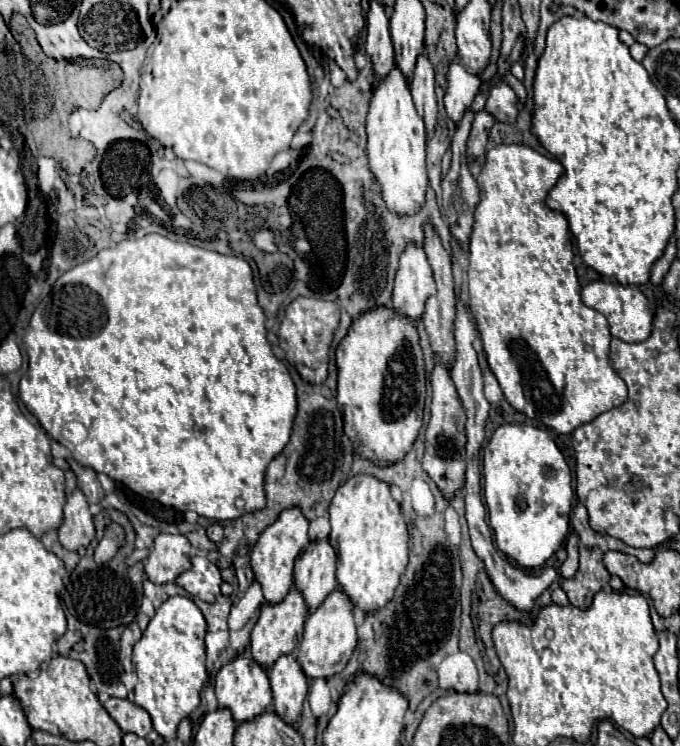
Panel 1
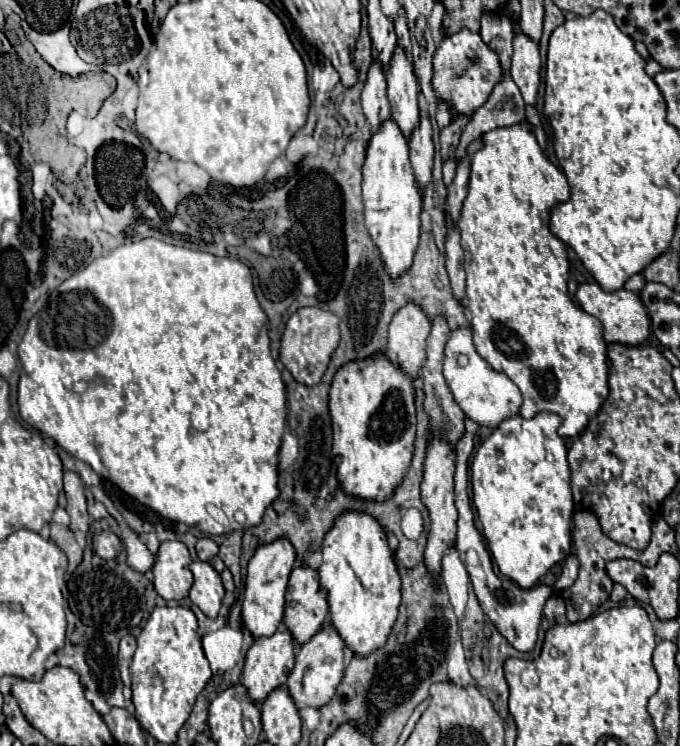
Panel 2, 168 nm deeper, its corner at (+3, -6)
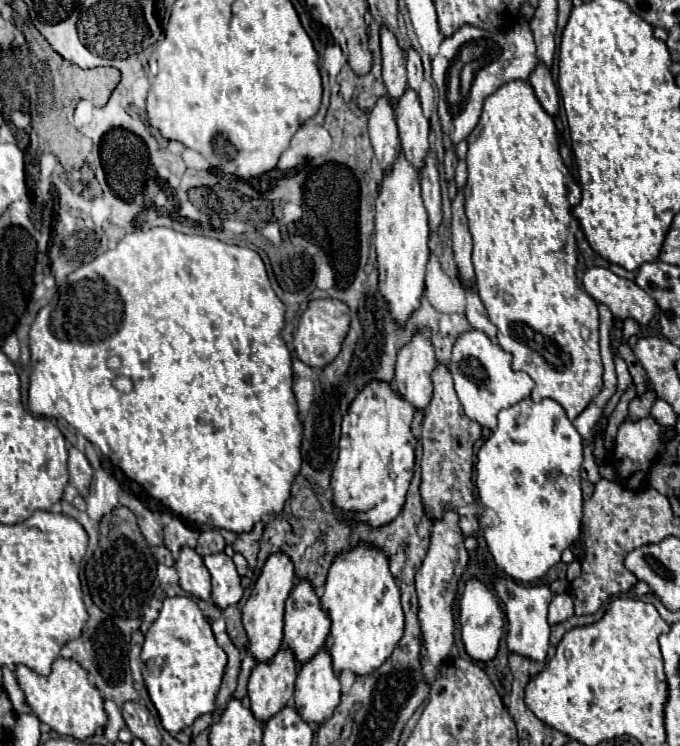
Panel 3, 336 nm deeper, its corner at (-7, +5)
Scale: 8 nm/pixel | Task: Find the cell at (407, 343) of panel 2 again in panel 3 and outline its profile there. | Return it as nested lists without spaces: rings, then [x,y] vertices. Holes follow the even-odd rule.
[[[418,332],[410,344],[398,352],[396,362],[396,390],[402,400],[416,408],[416,414],[424,414],[432,396],[430,374],[436,368],[434,348],[428,340],[428,332]]]

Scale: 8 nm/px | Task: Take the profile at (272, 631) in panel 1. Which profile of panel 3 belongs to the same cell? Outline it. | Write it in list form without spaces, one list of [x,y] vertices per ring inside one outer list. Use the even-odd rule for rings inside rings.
[[[290,648],[282,650],[268,664],[256,664],[248,682],[250,710],[262,724],[276,716],[294,694],[296,660]]]

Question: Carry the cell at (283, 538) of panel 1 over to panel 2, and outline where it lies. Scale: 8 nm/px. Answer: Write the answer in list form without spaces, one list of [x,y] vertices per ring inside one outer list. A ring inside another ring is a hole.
[[[286,537],[274,539],[272,543],[260,545],[252,559],[248,561],[248,573],[246,573],[246,593],[242,603],[242,625],[250,629],[254,637],[262,635],[274,635],[284,619],[284,593],[288,575],[296,561],[296,549],[292,543],[288,543]]]

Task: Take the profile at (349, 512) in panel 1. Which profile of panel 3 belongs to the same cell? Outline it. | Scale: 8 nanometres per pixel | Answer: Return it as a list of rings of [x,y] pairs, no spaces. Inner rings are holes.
[[[360,542],[358,548],[336,556],[330,566],[322,610],[332,622],[330,656],[336,674],[350,670],[354,676],[366,676],[378,670],[392,654],[404,634],[404,612],[400,606],[400,588],[390,574],[388,558],[378,550]]]

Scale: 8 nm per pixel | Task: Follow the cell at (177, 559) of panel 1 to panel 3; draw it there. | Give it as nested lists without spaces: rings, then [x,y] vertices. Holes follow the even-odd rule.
[[[182,548],[180,558],[176,560],[176,572],[180,576],[182,590],[200,600],[210,600],[210,572],[196,550]]]

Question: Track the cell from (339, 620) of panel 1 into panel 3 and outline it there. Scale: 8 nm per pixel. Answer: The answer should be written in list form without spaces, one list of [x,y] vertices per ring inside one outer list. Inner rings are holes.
[[[328,650],[306,662],[296,678],[294,708],[308,724],[324,724],[340,704],[340,680],[332,670]]]

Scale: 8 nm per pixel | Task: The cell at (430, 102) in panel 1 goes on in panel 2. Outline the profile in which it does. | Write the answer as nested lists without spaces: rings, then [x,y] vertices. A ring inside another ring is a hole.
[[[428,113],[420,117],[418,125],[410,135],[410,161],[416,173],[418,187],[424,189],[432,179],[432,157],[434,157],[434,143],[432,143],[432,125],[428,121]]]

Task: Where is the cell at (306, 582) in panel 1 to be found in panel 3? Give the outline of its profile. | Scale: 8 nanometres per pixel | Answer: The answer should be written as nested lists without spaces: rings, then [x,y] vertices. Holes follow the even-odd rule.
[[[306,580],[298,582],[286,600],[284,646],[294,648],[294,658],[298,660],[298,664],[306,664],[306,660],[312,660],[324,648],[328,634],[330,634],[330,620],[320,606],[320,598]]]

